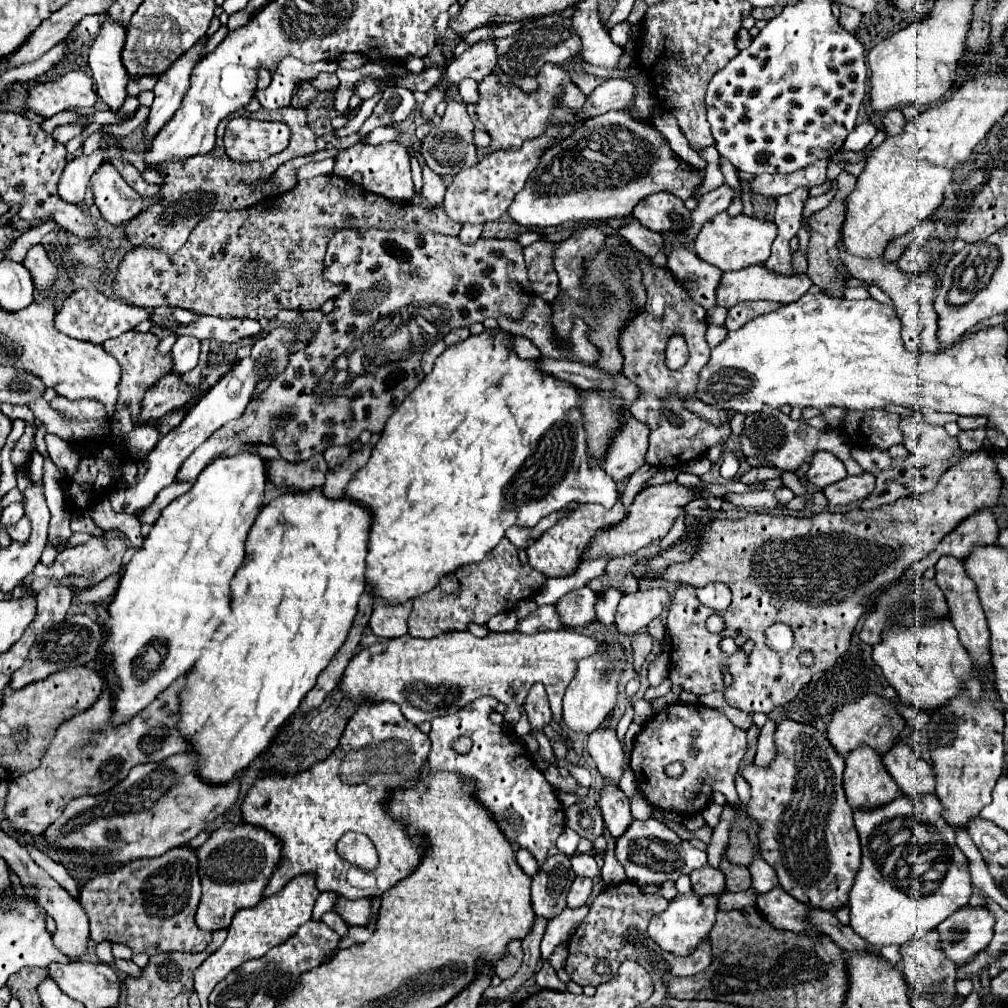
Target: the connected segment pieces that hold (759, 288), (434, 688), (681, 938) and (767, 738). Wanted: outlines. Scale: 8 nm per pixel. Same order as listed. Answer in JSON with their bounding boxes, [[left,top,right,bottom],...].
[[717,265,812,309],[341,629,603,725],[649,893,717,957],[755,718,777,767]]

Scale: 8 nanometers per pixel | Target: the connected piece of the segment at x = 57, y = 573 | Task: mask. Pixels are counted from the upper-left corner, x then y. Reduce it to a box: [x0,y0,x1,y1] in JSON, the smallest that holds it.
[23,537,127,591]

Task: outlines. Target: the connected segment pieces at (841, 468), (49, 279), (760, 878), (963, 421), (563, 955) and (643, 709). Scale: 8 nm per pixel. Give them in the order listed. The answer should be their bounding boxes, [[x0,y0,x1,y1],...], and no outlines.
[[807,451,847,489],[23,245,59,293],[749,855,777,895],[959,417,987,429],[549,943,567,971],[633,699,651,725]]

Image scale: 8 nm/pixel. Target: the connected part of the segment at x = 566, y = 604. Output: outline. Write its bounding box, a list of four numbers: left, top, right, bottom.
[555,587,597,627]

